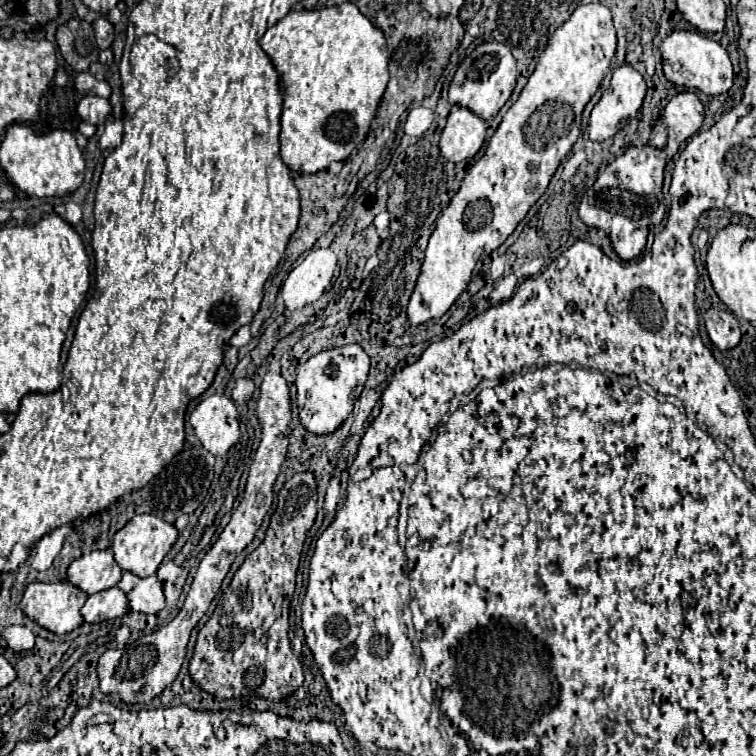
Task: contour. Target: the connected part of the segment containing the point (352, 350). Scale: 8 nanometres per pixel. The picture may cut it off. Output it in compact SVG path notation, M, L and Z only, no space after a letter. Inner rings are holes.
M346 344L330 350L322 350L300 366L296 388L298 388L298 412L300 422L314 434L334 432L350 414L360 398L364 382L370 370L370 356L358 344Z

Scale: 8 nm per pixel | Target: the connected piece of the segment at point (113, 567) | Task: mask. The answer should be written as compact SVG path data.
M96 550L80 556L68 568L68 582L84 590L86 594L96 594L100 590L114 588L122 578L122 568L116 564L110 550Z

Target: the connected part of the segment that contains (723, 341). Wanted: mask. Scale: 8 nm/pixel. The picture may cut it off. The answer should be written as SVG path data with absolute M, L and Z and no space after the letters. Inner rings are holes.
M710 308L704 314L704 322L706 322L708 336L710 336L710 340L712 340L712 344L716 348L730 350L730 348L738 346L740 328L738 328L738 320L736 320L736 316L732 312Z

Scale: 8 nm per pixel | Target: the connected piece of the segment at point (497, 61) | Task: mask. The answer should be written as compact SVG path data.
M500 42L480 44L474 48L474 52L470 56L466 56L462 60L462 64L456 70L456 74L450 82L450 90L448 90L450 104L466 106L482 120L490 120L498 114L498 110L510 98L510 94L516 86L516 78L518 78L516 60L506 44L500 44Z

